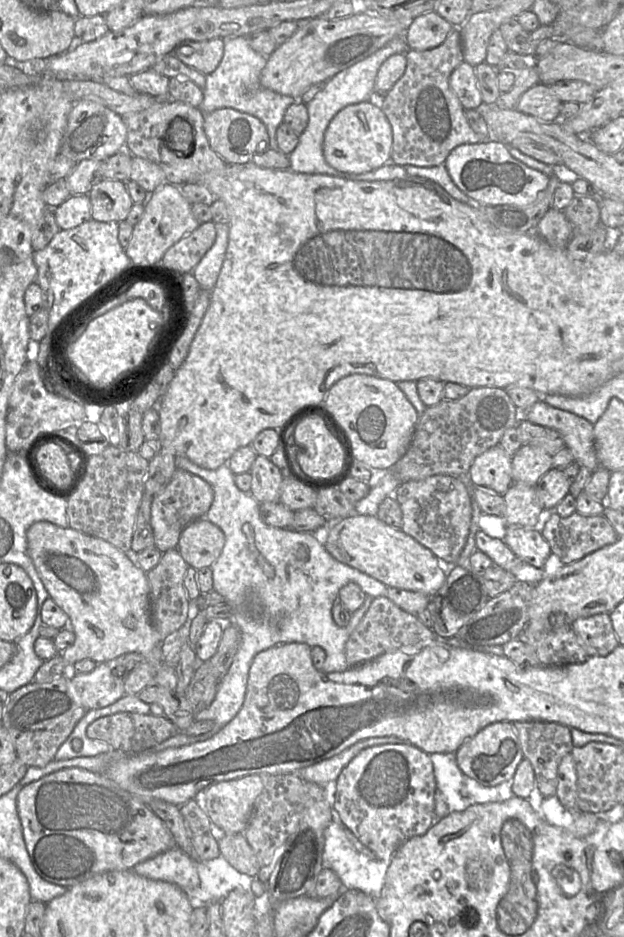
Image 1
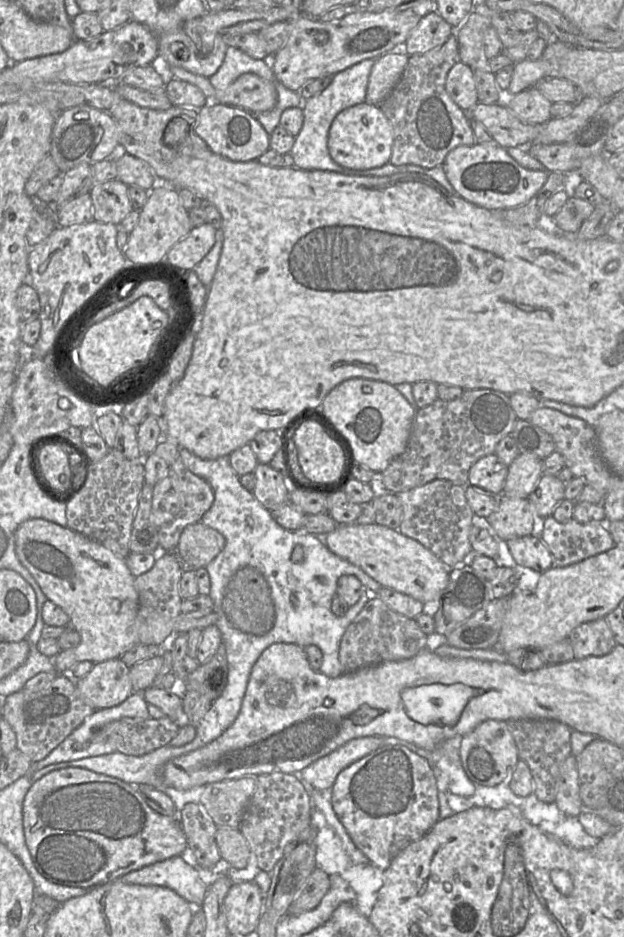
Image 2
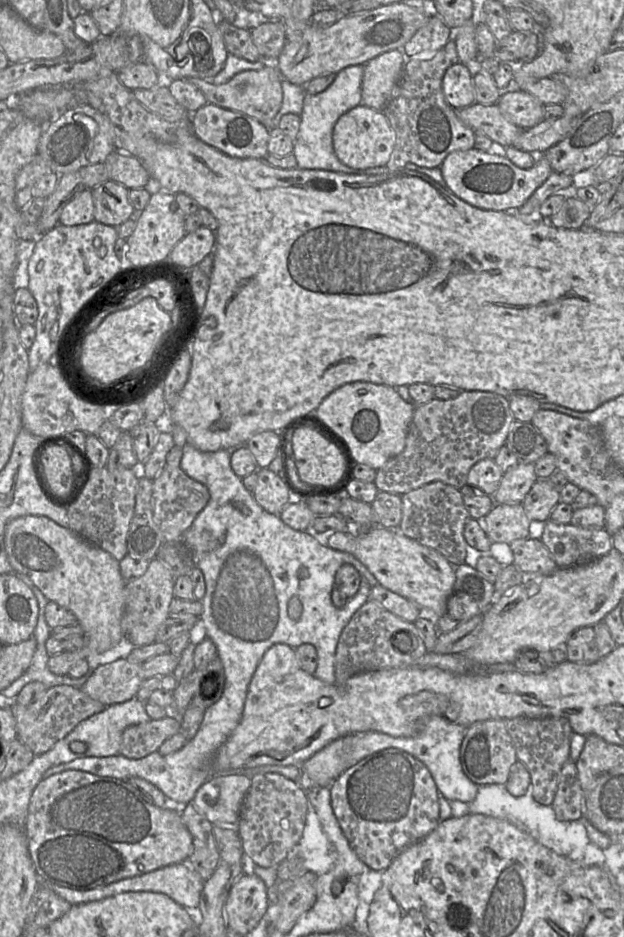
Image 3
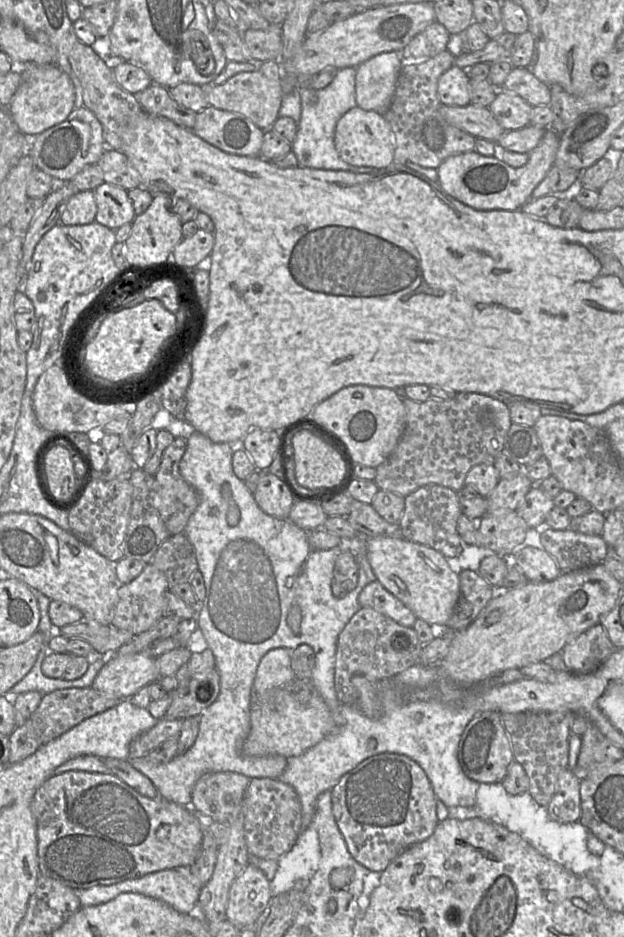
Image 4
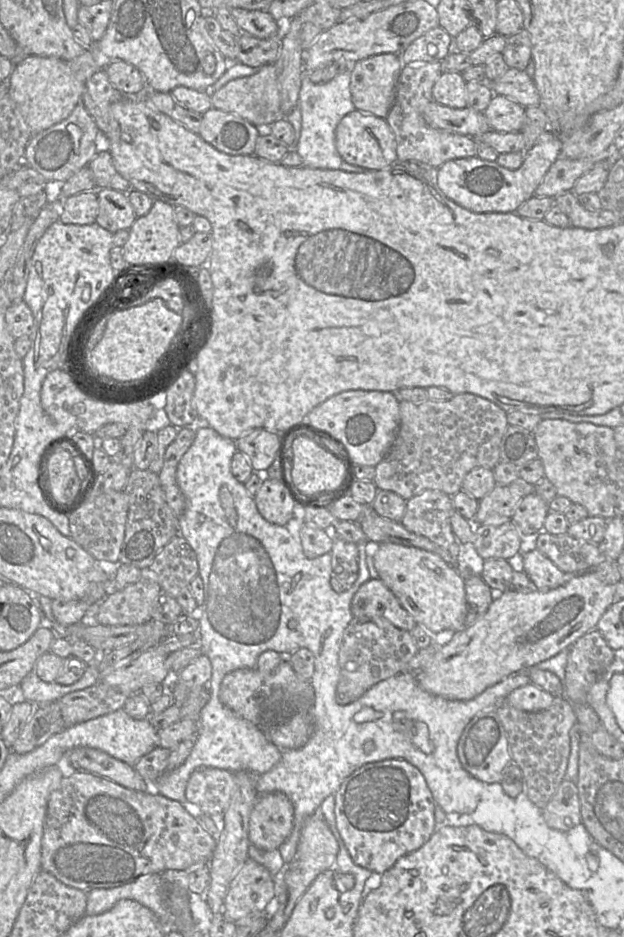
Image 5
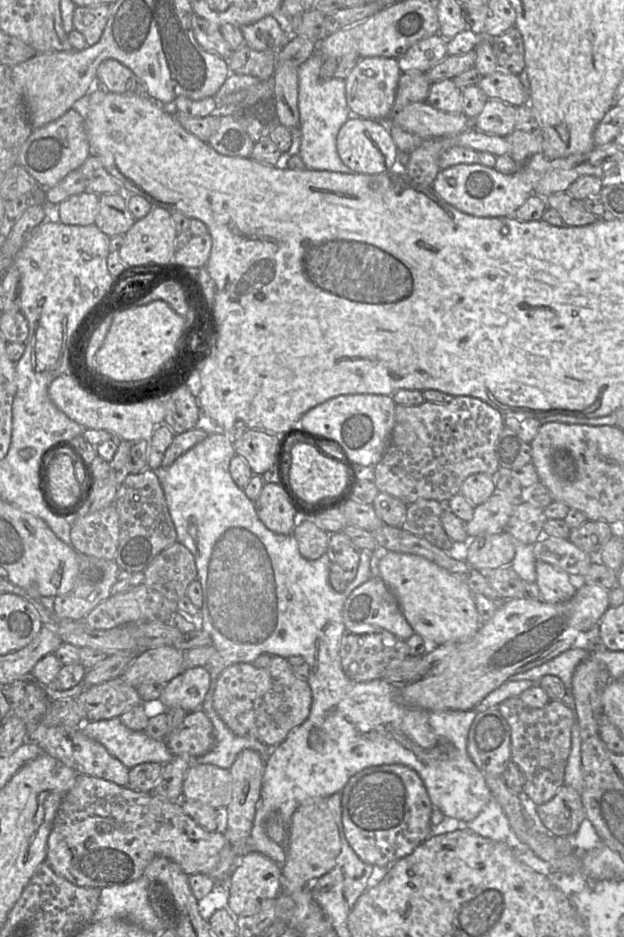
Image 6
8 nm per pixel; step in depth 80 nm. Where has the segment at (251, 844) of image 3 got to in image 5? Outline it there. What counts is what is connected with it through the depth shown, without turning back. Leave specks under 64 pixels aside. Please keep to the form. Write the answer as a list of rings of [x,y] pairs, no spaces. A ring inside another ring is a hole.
[[[281,792],[259,794],[249,819],[249,842],[259,849],[278,849],[290,835],[294,806]]]

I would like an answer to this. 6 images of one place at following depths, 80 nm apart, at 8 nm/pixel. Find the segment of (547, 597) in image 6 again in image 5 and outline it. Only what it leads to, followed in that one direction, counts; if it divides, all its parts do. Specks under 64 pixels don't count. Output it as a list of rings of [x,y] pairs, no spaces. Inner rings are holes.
[[[537,549],[524,554],[523,572],[530,578],[536,589],[542,592],[555,589],[577,575],[562,572]]]

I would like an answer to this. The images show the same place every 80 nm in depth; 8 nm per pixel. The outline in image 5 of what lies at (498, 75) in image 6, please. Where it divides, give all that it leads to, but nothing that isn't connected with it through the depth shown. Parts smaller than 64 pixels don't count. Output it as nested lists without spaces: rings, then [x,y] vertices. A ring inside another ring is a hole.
[[[509,68],[501,77],[488,83],[494,94],[503,95],[524,108],[540,105],[534,80],[525,70]]]

